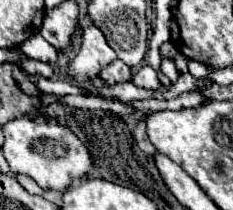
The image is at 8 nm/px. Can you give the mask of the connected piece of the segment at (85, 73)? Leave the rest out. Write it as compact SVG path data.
M87 26L83 30L81 50L75 60L69 64L69 74L75 80L97 78L99 70L117 58L115 50L107 44L99 26Z

